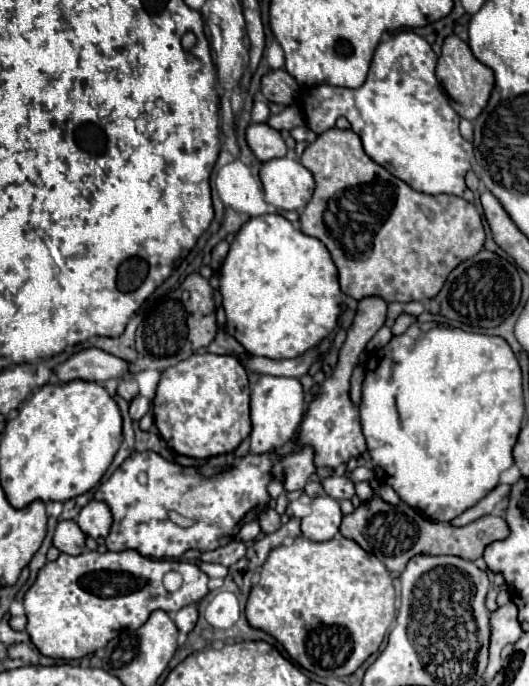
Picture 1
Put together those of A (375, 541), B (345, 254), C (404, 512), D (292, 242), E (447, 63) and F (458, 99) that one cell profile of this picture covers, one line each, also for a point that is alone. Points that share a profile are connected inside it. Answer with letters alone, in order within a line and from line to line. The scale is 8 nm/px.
A C
B
D
E F

